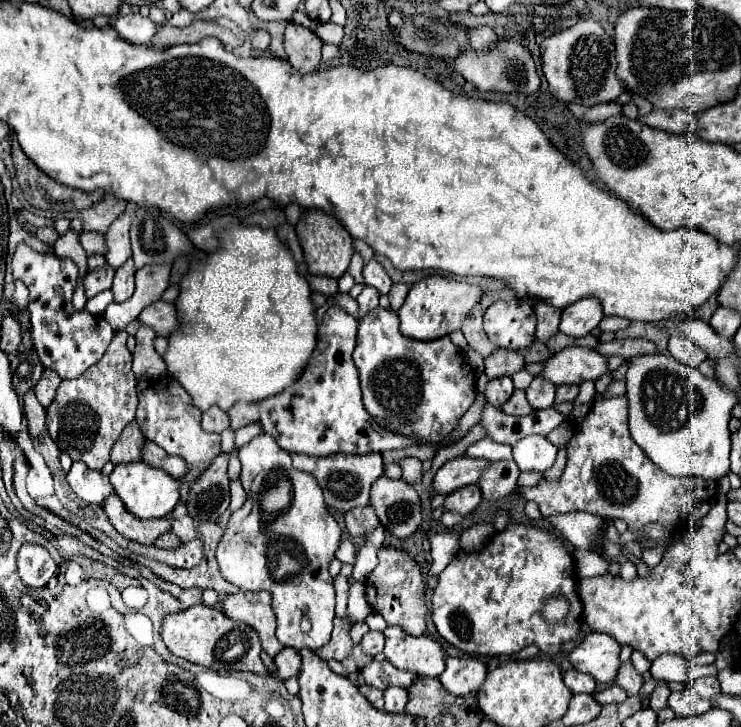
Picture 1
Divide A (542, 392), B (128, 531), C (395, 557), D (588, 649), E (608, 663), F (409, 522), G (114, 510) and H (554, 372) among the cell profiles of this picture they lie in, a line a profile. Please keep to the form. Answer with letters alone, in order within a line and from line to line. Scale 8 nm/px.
A
B G
C
D E
F
H

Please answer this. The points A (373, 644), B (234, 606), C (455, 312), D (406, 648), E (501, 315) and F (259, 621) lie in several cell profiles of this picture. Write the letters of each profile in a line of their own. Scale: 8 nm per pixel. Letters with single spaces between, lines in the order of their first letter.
A
B F
C
D
E

